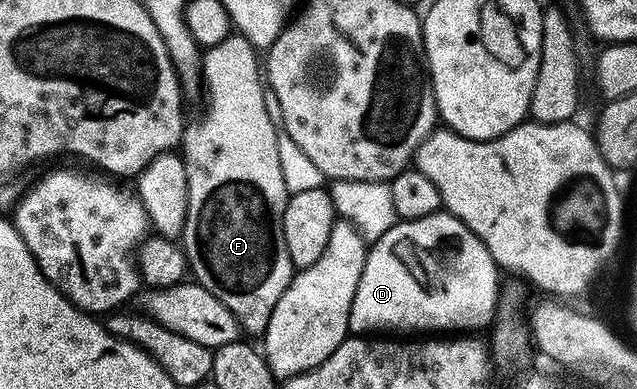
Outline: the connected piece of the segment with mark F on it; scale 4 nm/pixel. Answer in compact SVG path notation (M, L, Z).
M239 33L228 35L222 45L203 52L202 87L208 90L208 108L200 123L189 122L185 126L182 140L188 186L182 246L195 282L210 289L210 293L234 313L245 336L260 337L270 325L274 305L278 305L290 285L294 268L282 233L282 213L286 213L289 193L286 181L282 181L282 165L278 165L277 127L268 112L270 99L262 78L262 59L256 55L259 55L257 48Z

